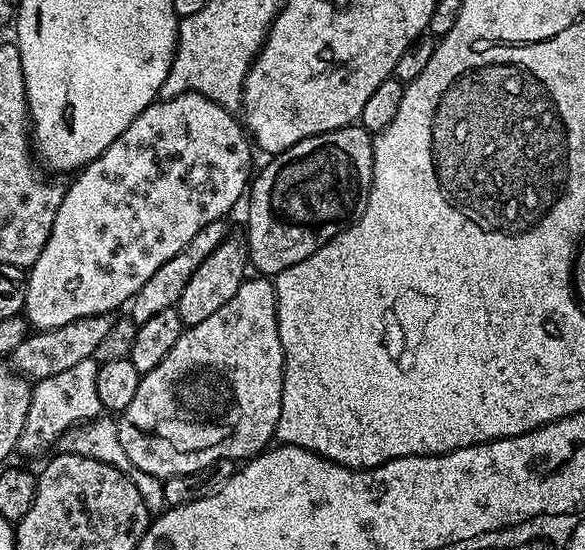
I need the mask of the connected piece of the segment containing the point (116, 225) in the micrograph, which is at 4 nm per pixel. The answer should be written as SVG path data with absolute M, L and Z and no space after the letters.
M180 94L174 98L161 98L152 102L135 120L131 120L131 128L123 132L123 136L115 139L102 154L93 162L89 162L76 175L73 183L68 183L63 200L59 204L59 212L55 216L55 224L51 228L51 236L47 236L47 244L43 244L43 252L35 264L28 267L25 280L25 309L23 317L34 331L50 330L59 328L63 324L71 324L71 320L79 320L96 314L113 314L117 309L124 307L175 252L183 252L187 248L187 240L199 232L199 228L207 228L207 224L220 222L226 216L225 213L244 199L247 194L247 187L251 182L251 175L254 173L253 166L254 147L251 145L250 135L244 125L239 121L238 115L232 110L223 108L215 100L211 100L202 94Z

